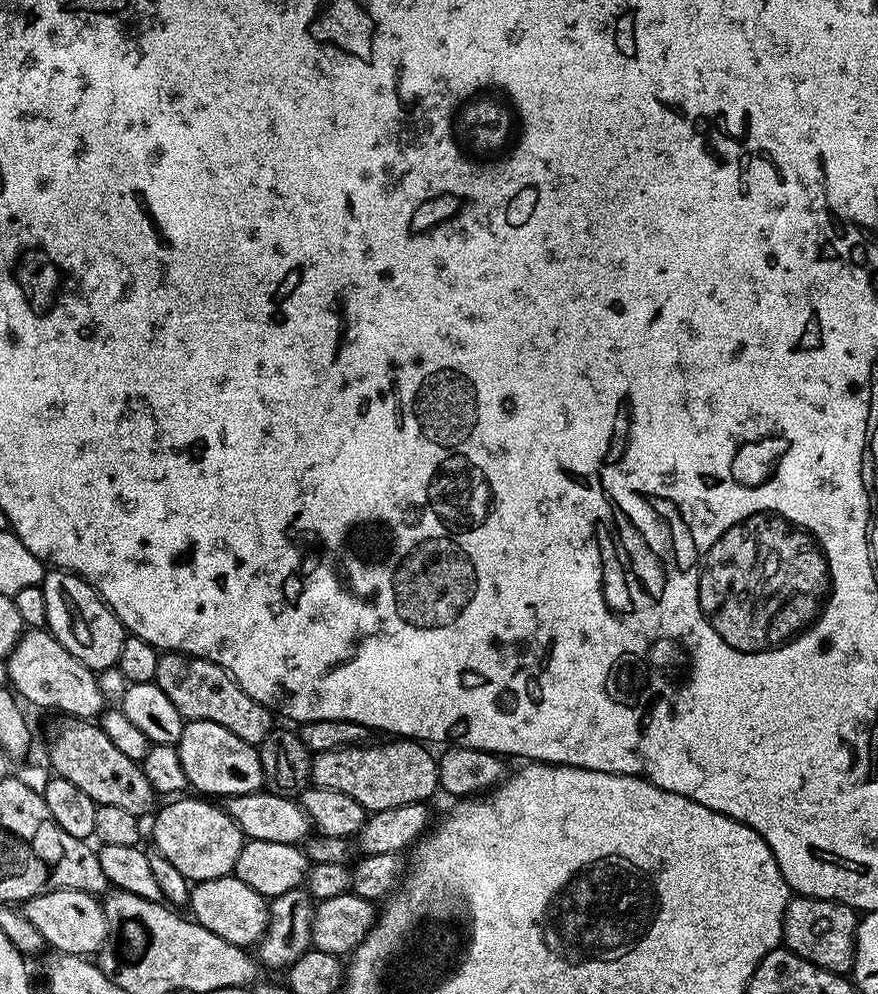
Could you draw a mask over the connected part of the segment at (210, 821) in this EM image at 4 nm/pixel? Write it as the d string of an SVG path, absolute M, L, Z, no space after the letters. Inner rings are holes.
M196 794L191 795L169 799L172 801L155 813L156 821L152 824L155 851L168 859L189 882L233 875L238 854L242 854L246 843L242 830L219 803Z

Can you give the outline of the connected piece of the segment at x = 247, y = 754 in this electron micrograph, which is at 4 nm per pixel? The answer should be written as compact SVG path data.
M187 721L176 749L182 768L186 770L189 785L205 797L227 798L259 792L264 788L262 762L257 745L242 742L238 734L230 734L230 730L226 730L226 726L218 726L218 722Z

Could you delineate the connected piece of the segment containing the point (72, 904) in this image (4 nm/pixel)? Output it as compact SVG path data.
M63 888L38 894L23 901L22 911L24 917L33 924L34 930L42 934L45 945L49 949L56 948L52 950L66 956L91 957L99 953L110 936L103 903L93 893L77 888Z

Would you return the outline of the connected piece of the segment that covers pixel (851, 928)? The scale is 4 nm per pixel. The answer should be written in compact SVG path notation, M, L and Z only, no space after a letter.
M793 895L784 911L783 947L798 954L806 962L819 968L841 974L851 973L852 955L856 952L856 926L858 923L857 909L848 904L840 904L837 900L815 900L813 896Z

